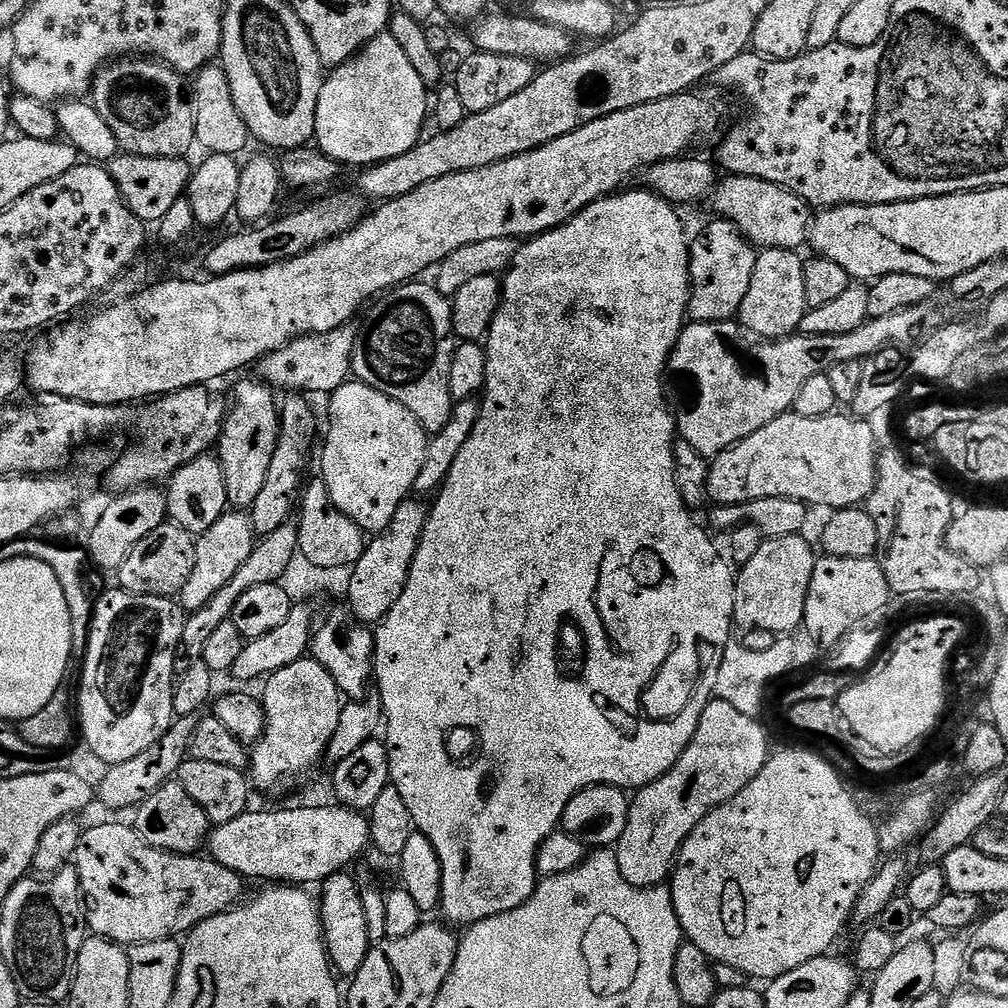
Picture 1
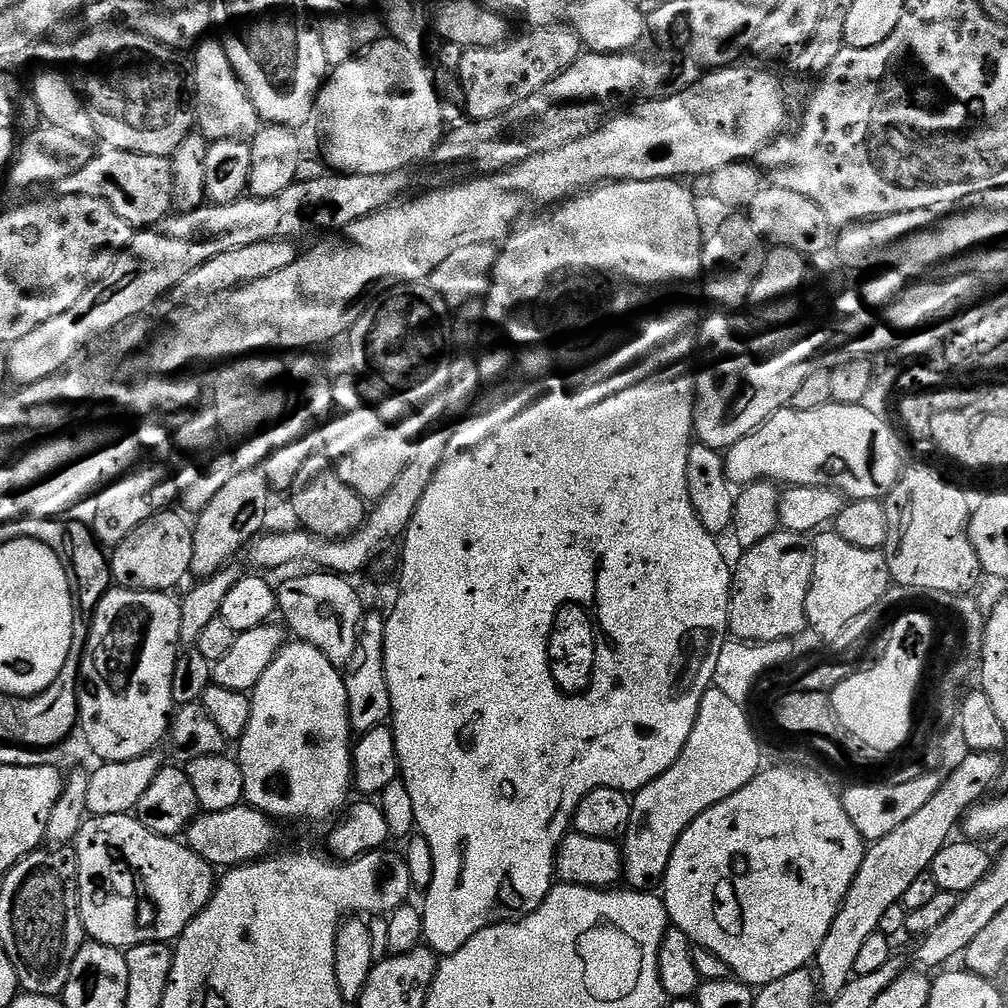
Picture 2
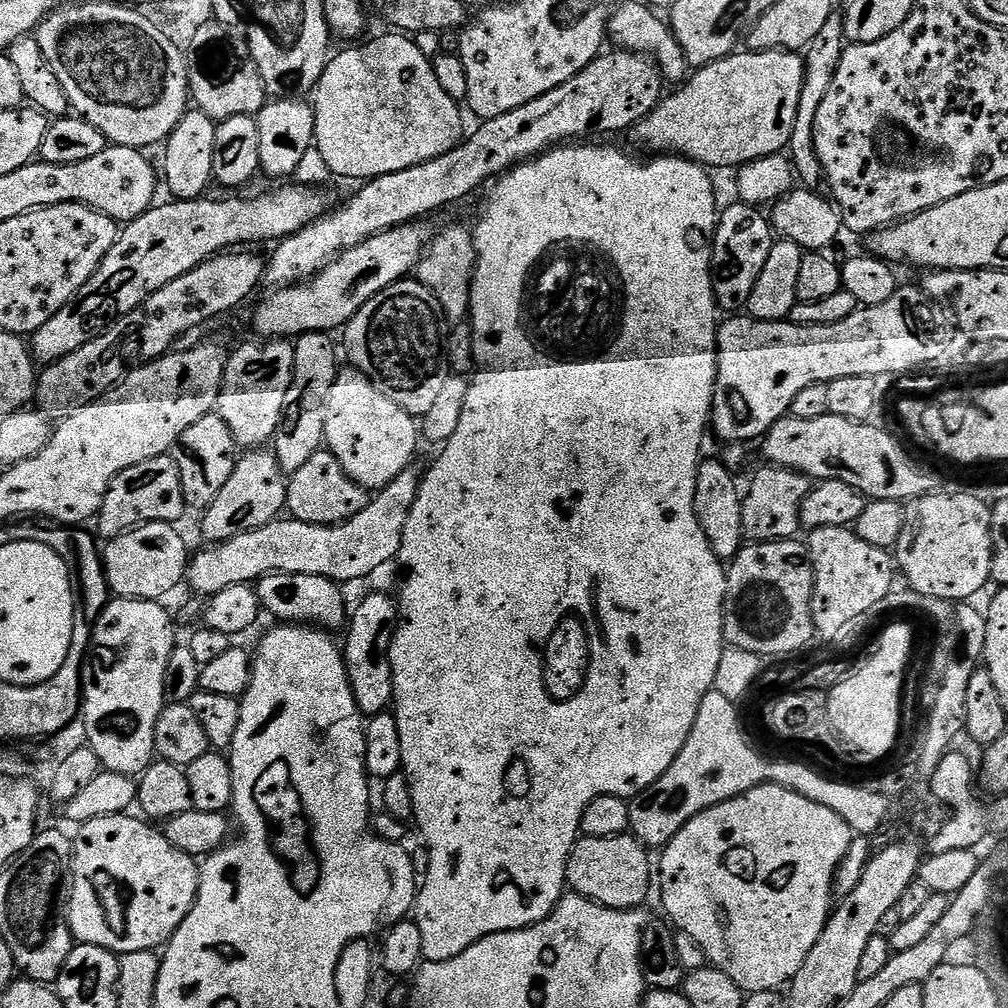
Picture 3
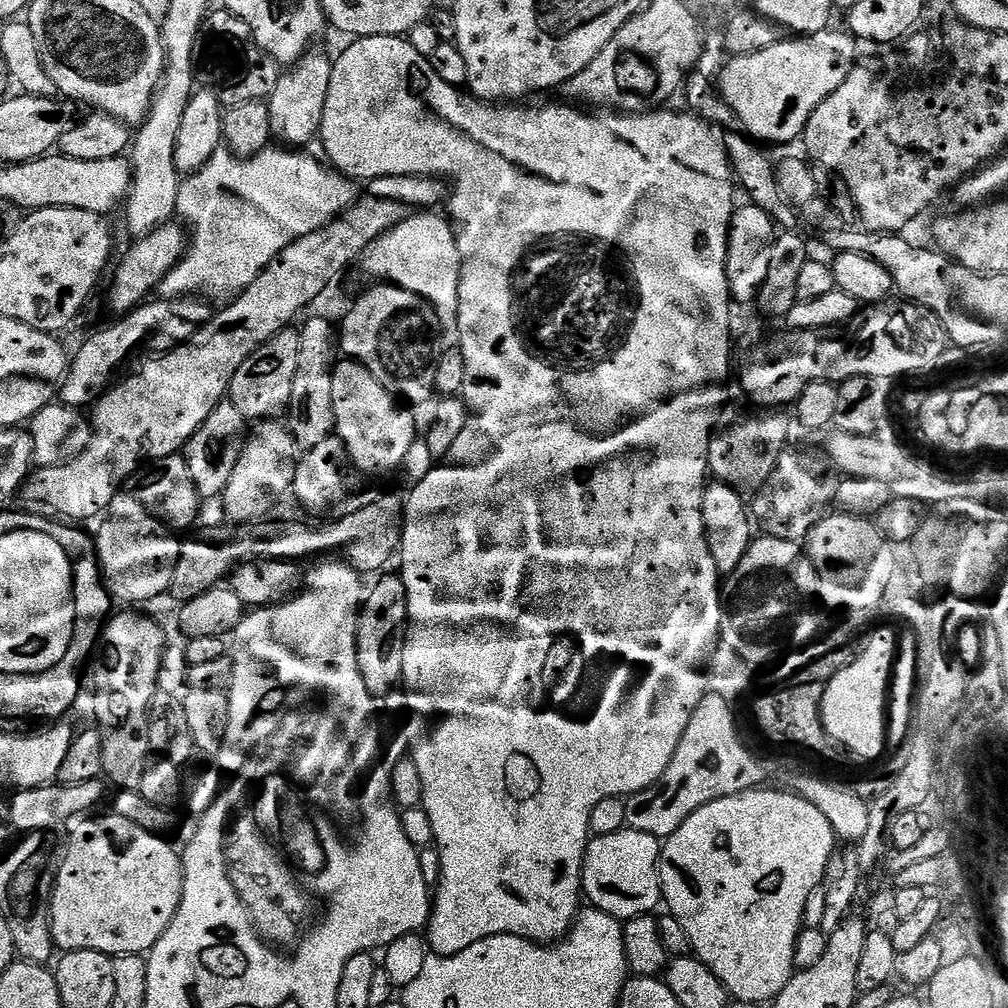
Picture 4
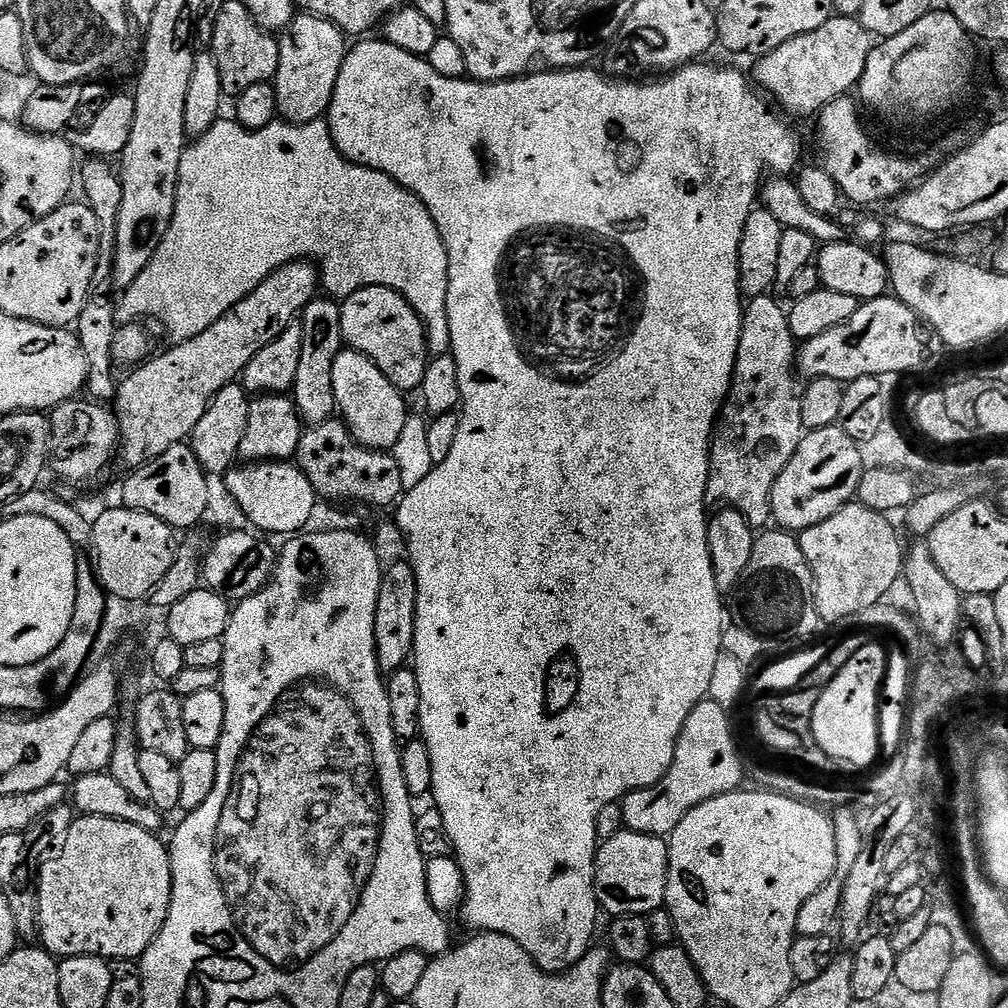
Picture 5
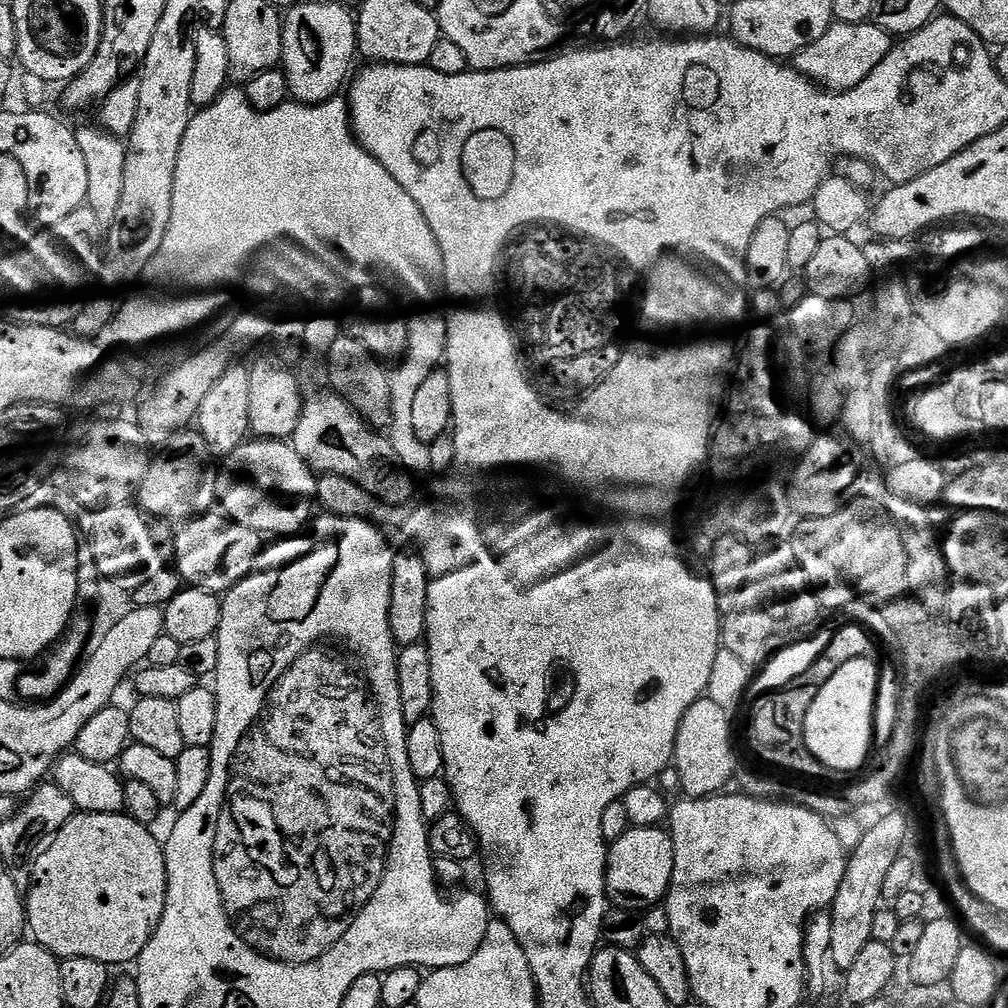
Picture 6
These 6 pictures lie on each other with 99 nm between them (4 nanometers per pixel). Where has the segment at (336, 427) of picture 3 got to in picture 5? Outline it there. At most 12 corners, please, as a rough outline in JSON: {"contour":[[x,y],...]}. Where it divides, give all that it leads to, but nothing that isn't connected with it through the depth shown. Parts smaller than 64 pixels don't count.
{"contour":[[366,354],[334,358],[339,415],[361,446],[392,450],[405,393]]}

